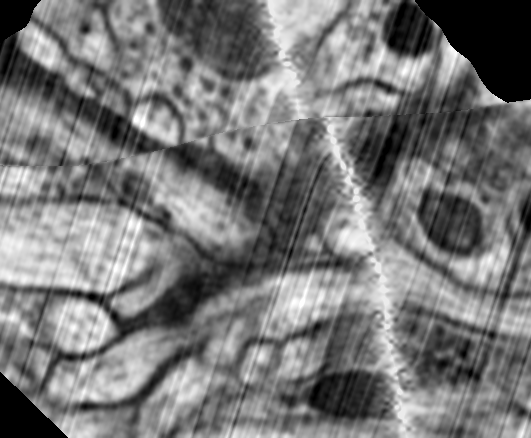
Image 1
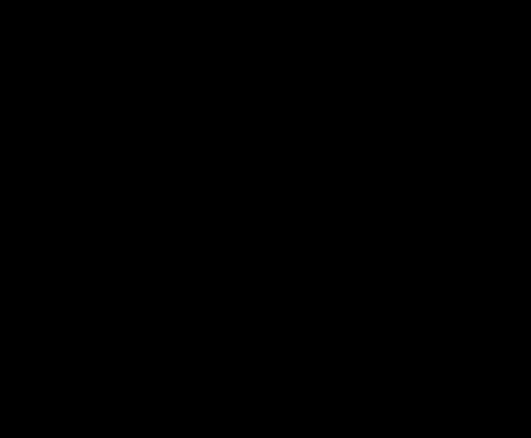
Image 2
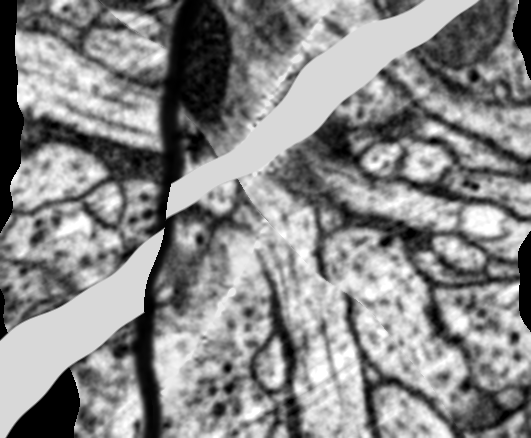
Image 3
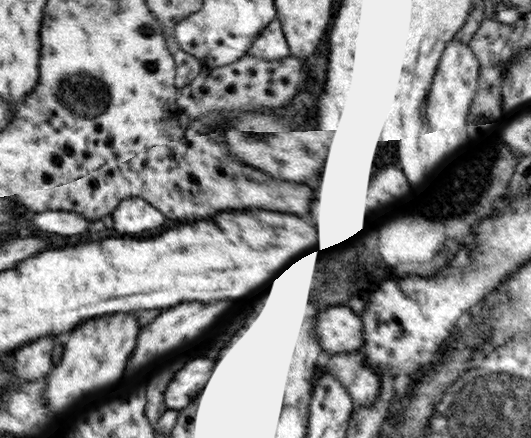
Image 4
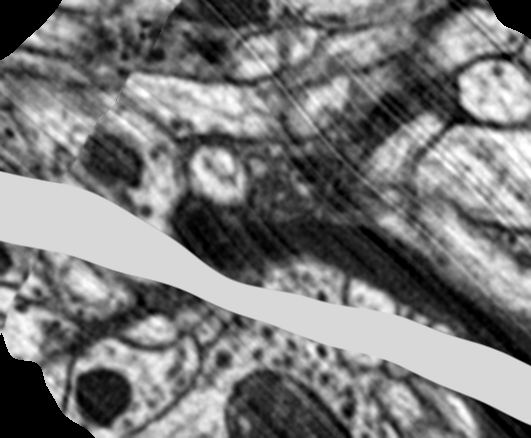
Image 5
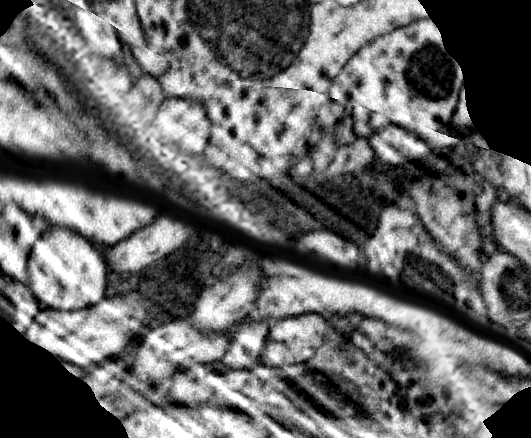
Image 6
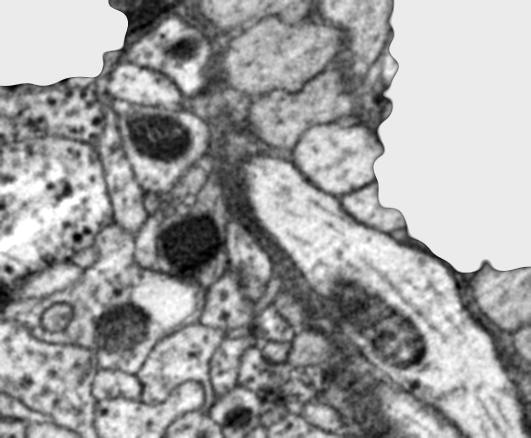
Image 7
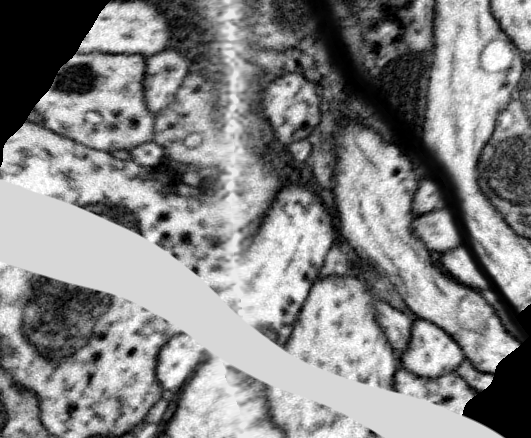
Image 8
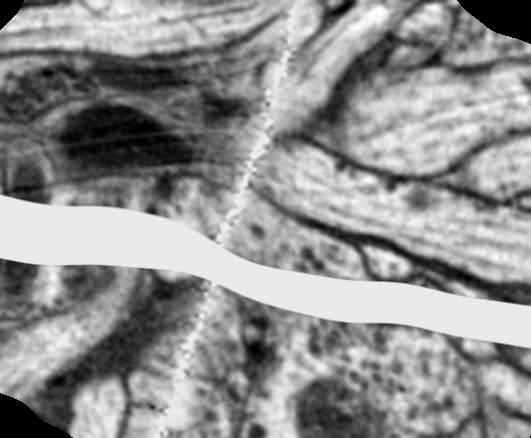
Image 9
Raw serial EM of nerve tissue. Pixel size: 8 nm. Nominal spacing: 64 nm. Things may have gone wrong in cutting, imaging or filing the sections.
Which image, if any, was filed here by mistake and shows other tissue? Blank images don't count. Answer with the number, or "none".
7

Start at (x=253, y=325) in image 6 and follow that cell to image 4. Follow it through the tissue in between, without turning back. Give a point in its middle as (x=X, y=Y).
(x=340, y=329)

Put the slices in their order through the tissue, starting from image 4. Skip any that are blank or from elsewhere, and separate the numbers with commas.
4, 3, 9, 8, 1, 6, 5

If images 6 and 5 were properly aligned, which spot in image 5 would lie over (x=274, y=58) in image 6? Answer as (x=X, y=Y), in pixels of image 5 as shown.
(x=258, y=389)

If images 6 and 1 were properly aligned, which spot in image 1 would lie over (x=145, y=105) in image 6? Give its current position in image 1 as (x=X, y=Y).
(x=114, y=106)

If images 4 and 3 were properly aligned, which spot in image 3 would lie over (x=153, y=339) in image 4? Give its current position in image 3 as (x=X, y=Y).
(x=385, y=353)

